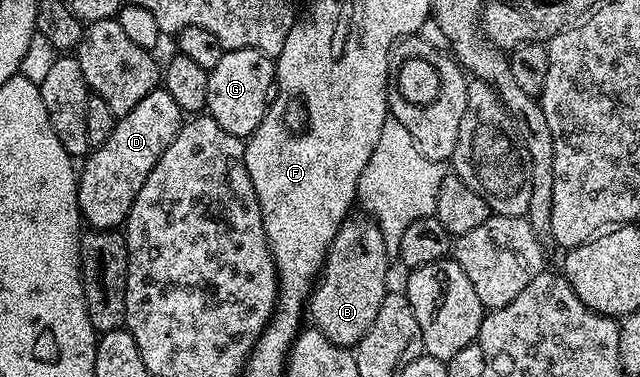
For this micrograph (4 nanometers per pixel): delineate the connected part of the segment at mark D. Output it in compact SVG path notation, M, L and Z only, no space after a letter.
M157 88L153 92L149 92L149 96L145 96L145 100L141 100L141 104L137 104L137 108L133 108L133 112L122 115L116 121L113 132L109 132L109 140L94 147L86 155L85 161L82 163L84 166L81 166L77 177L79 180L79 213L82 221L90 229L114 230L126 223L127 214L133 208L133 200L137 196L137 192L141 192L141 184L145 184L149 172L153 172L153 168L157 164L157 160L161 160L165 148L169 148L169 144L173 144L184 121L185 111L179 107L177 100L173 100L173 96L169 96L166 88Z

